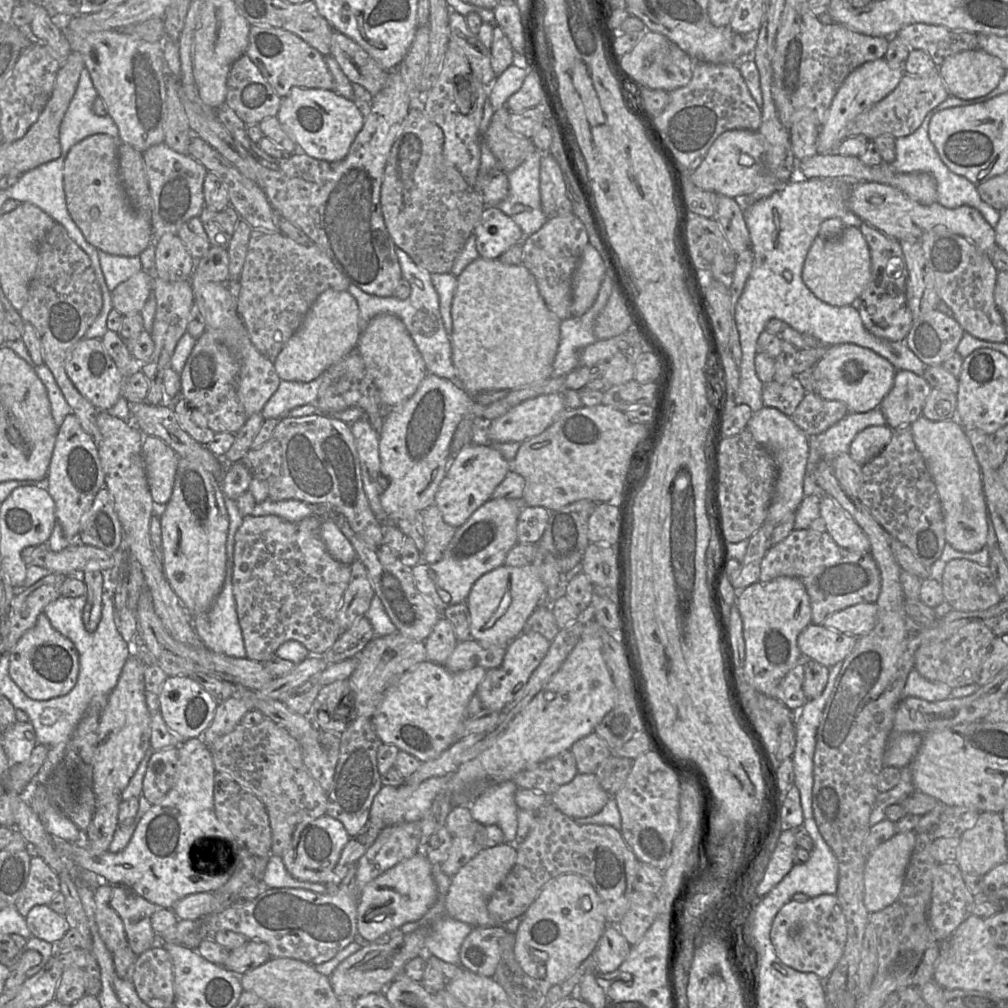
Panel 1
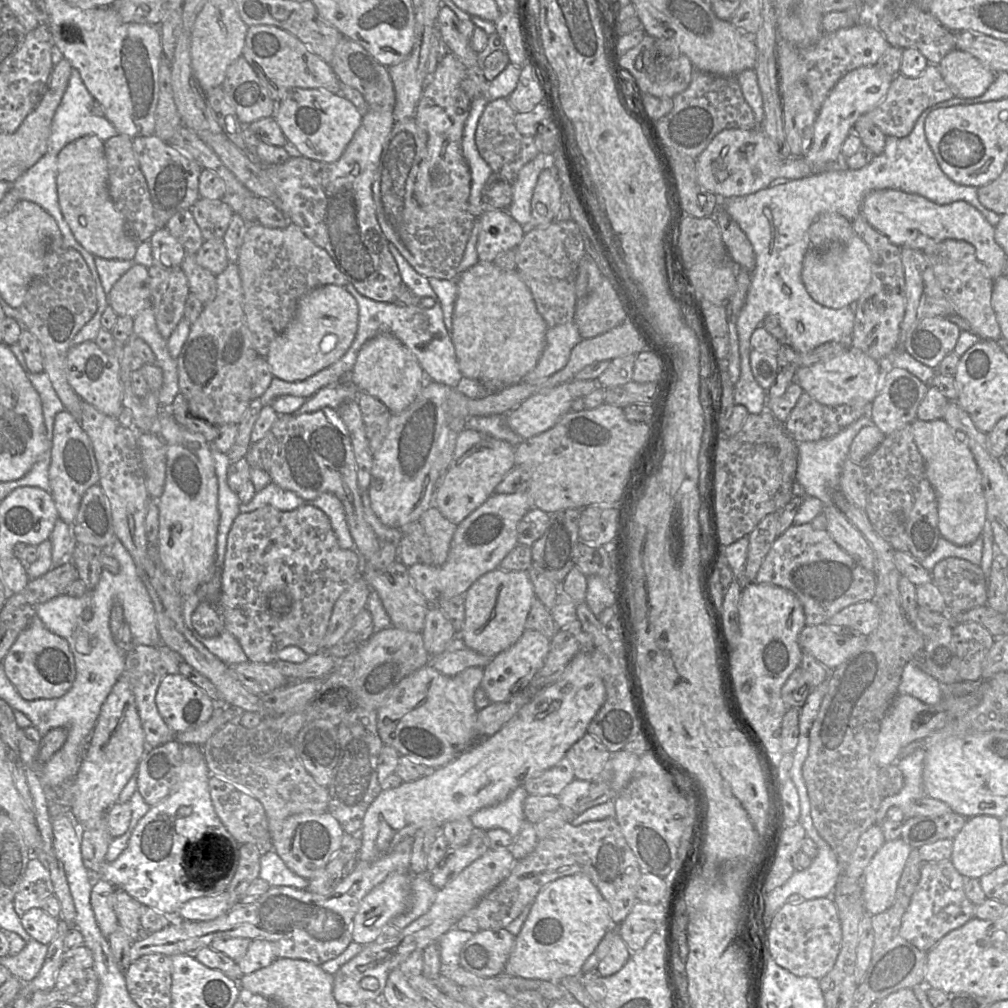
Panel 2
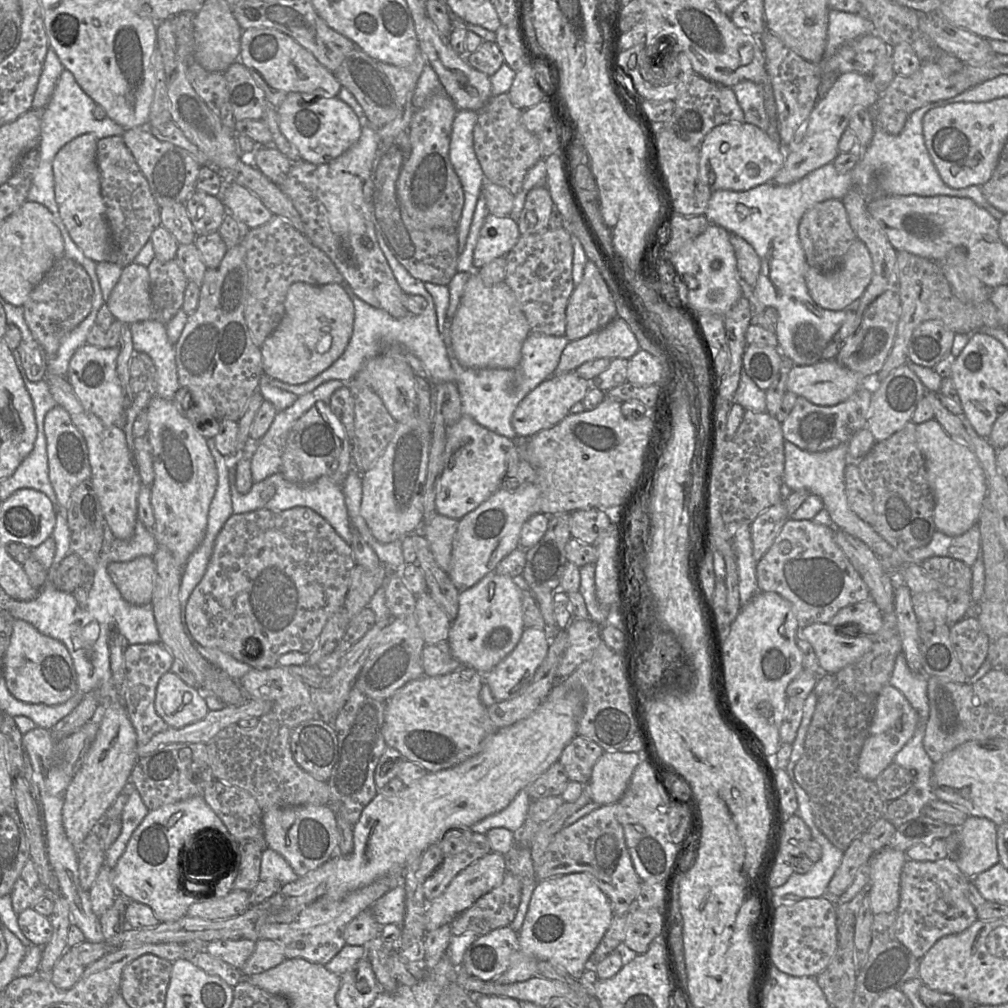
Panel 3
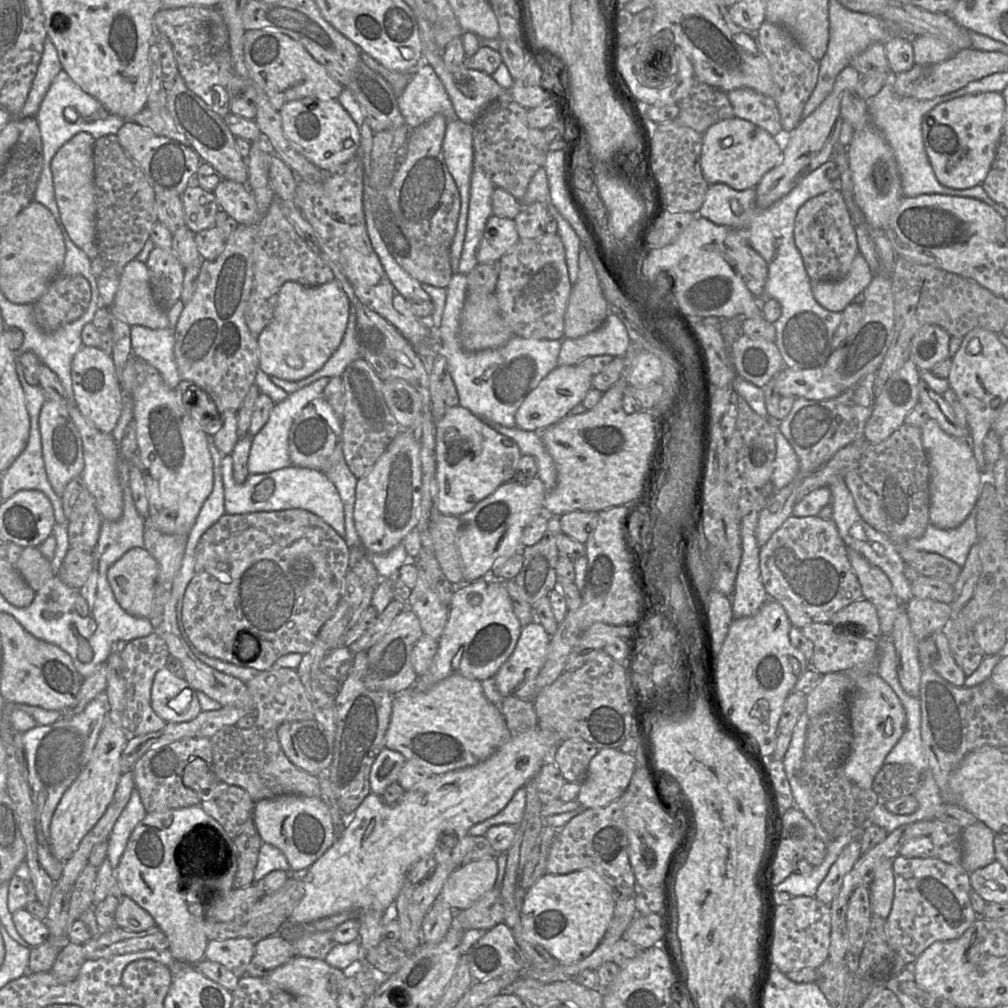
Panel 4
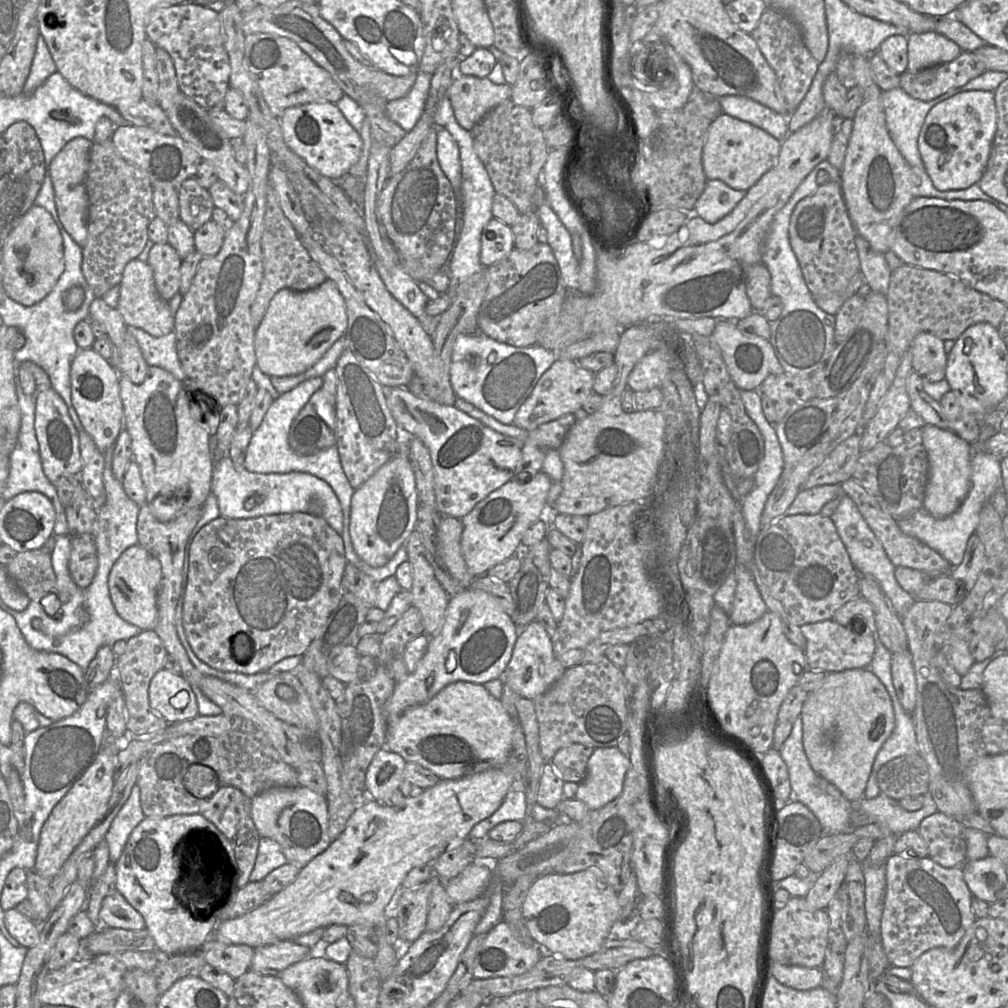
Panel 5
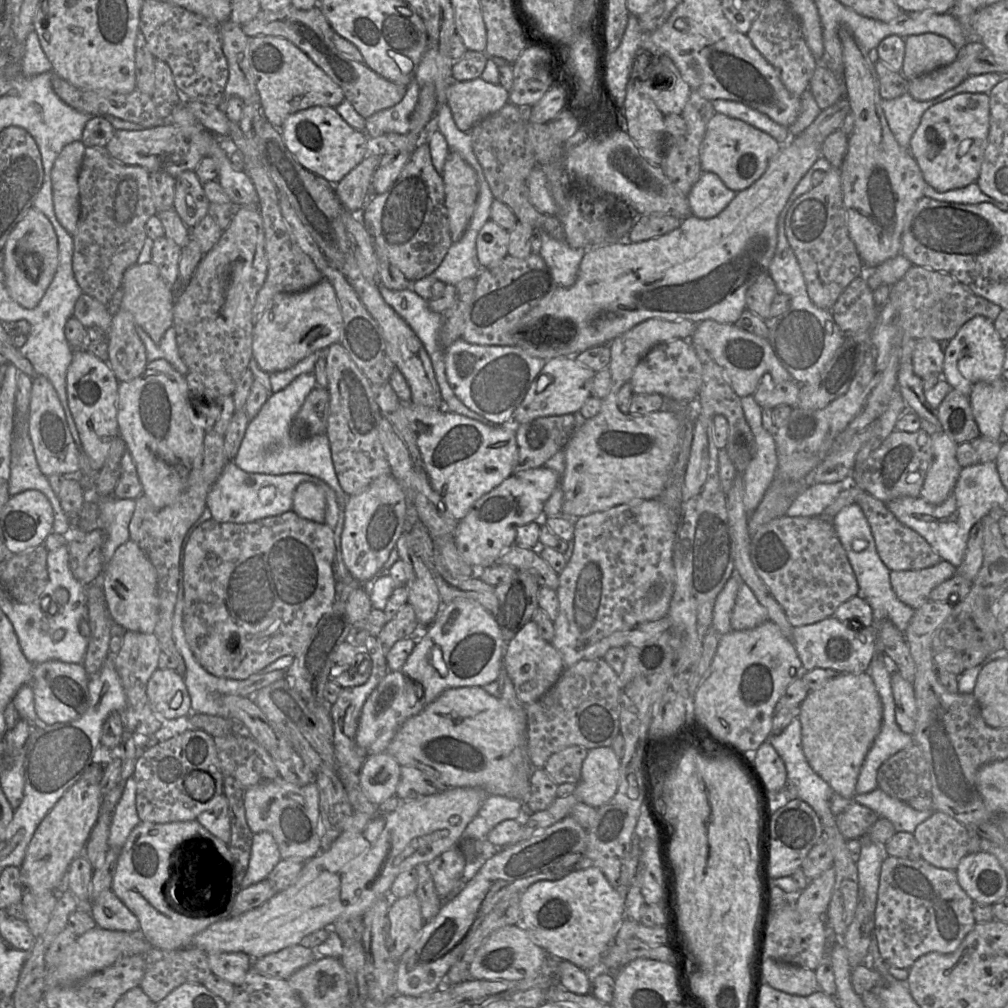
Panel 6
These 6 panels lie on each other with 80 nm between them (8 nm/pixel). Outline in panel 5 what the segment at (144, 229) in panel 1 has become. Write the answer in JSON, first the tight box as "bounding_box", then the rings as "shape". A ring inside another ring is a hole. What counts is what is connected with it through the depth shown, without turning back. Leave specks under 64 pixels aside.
{"bounding_box":[50,137,92,248],"shape":[[[84,137],[70,140],[53,158],[50,175],[54,188],[54,201],[58,217],[71,238],[83,248],[87,241],[88,196],[85,178],[89,168],[89,151],[92,142]]]}

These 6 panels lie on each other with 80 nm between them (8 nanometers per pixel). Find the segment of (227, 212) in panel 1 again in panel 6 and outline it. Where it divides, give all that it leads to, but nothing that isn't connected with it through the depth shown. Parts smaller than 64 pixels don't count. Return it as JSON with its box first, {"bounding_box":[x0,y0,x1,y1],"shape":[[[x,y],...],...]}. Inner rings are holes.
{"bounding_box":[173,171,209,228],"shape":[[[184,171],[175,178],[173,208],[188,228],[197,225],[208,214],[209,204],[194,171]]]}

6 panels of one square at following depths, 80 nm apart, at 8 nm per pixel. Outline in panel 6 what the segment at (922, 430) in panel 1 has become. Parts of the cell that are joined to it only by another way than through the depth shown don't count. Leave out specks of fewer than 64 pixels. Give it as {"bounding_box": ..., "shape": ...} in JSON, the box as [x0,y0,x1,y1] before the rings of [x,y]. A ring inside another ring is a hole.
{"bounding_box":[920,430,962,504],"shape":[[[941,430],[930,436],[932,463],[926,473],[920,496],[931,504],[941,504],[951,494],[962,470],[956,459],[955,444]]]}

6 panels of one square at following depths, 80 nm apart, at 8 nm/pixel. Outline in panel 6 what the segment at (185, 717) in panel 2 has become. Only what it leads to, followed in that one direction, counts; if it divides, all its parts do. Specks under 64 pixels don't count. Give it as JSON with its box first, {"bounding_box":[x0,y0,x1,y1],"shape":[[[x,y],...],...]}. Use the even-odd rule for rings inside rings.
{"bounding_box":[147,669,192,720],"shape":[[[157,669],[147,684],[151,709],[163,720],[187,717],[192,713],[191,699],[183,677],[173,669]]]}

